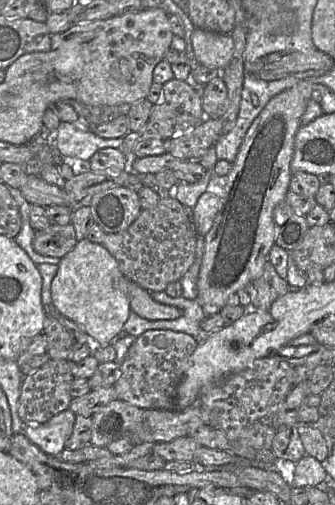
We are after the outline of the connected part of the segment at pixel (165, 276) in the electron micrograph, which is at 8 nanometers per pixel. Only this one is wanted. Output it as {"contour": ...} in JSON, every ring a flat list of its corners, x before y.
{"contour":[[168,194,163,195,159,203,155,207,151,209,141,210,139,216,126,230,118,233,106,233,104,240,102,241,102,245,115,258,120,271,128,280,135,282,141,288,149,292,157,292,164,291,168,284,175,281,179,281,182,278,182,276,188,271,190,266,193,264,195,258,197,236,198,235,196,233,191,216,187,215,186,211,184,210,184,206,172,194]]}

